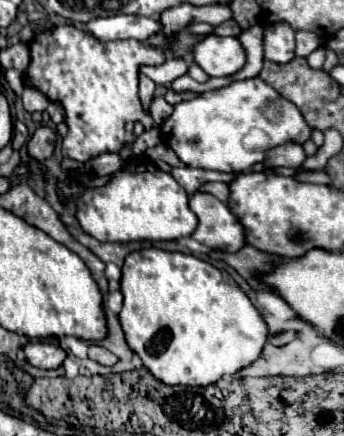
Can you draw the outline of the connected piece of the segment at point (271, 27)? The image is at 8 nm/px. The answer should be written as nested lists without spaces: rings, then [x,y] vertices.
[[[286,22],[266,24],[264,28],[264,58],[286,64],[294,58],[294,30]]]

